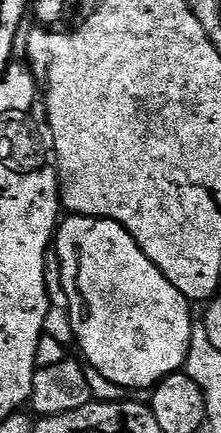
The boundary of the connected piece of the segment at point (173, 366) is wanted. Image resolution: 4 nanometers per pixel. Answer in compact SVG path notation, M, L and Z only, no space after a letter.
M67 216L56 230L52 249L58 255L64 295L68 295L76 349L83 353L81 356L89 368L98 371L112 387L150 391L185 366L196 328L195 318L194 321L190 318L191 302L140 251L136 239L123 225L107 217Z

